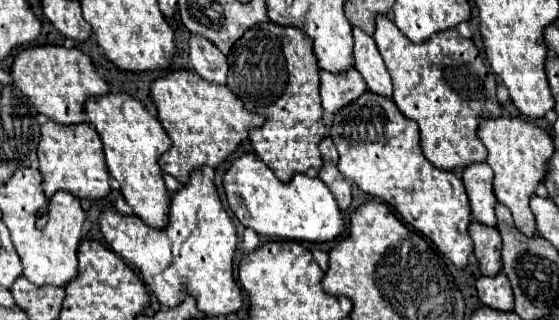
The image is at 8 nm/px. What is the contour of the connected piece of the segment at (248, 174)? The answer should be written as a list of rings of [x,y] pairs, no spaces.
[[[244,154],[224,174],[224,190],[232,212],[242,226],[252,228],[260,236],[276,236],[294,242],[332,242],[346,232],[340,208],[320,178],[296,174],[292,182],[282,184],[274,172],[254,154]]]

